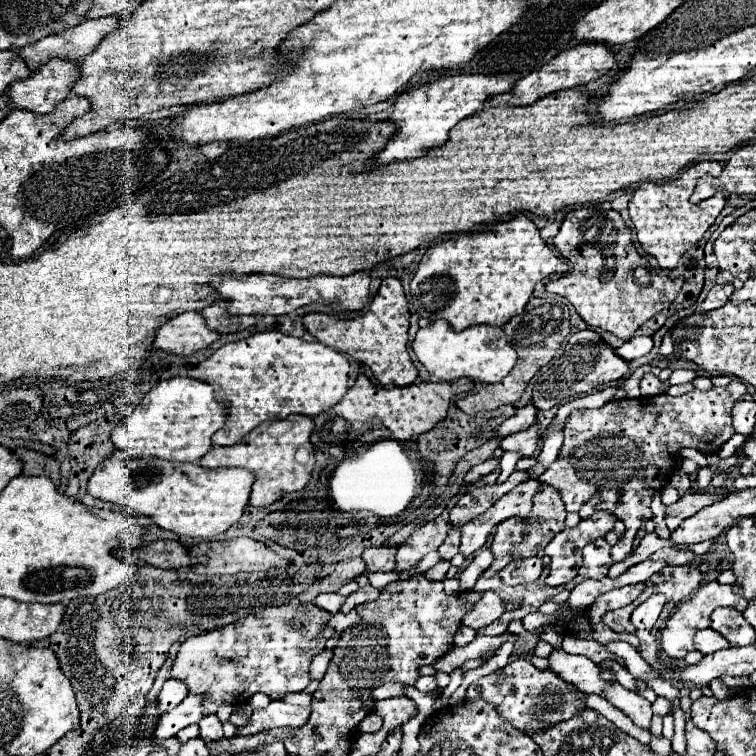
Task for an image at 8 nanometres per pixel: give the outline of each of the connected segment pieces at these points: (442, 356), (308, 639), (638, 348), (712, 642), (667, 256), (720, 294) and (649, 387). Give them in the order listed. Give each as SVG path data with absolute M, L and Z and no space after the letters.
M444 320L428 322L416 332L412 350L422 366L438 380L470 378L486 384L500 382L516 364L516 352L506 340L506 334L498 326L470 326L462 332L452 330Z
M296 598L290 604L264 608L218 630L188 638L178 650L178 656L170 668L170 678L184 682L190 694L204 696L204 716L216 714L222 704L248 702L256 692L262 692L272 700L284 700L288 694L302 692L310 684L312 656L322 652L326 640L334 634L328 620L330 614L326 610L320 610L312 602L298 602Z
M634 336L628 342L624 342L620 348L616 348L616 354L624 358L626 362L640 358L652 350L652 338L650 336Z
M706 628L706 630L700 630L694 638L694 644L696 644L696 650L700 650L702 654L712 654L712 652L718 652L722 648L728 648L730 644L718 634L714 632L712 628Z
M698 162L690 168L686 168L686 172L682 172L676 180L672 182L664 182L664 184L656 184L656 182L644 182L640 184L640 188L634 192L630 204L628 204L628 212L630 218L636 226L638 232L638 242L642 244L642 248L654 256L660 264L660 268L674 268L678 264L678 260L704 236L704 232L716 222L718 214L722 212L724 204L726 204L726 196L722 192L714 194L712 198L698 202L698 204L690 204L690 196L692 196L692 188L696 186L696 182L702 176L720 176L722 166L718 162Z
M718 284L712 286L712 290L708 292L706 300L700 304L700 310L714 310L714 308L724 306L730 300L734 290L736 290L734 286L718 286Z
M644 374L642 382L640 382L640 394L642 396L654 396L654 394L660 394L664 388L662 388L662 382L652 376L652 374Z

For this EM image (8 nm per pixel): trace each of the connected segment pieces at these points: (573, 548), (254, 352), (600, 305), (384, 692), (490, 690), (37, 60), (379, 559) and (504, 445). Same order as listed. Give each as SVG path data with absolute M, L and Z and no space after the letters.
M594 512L590 518L580 520L578 526L566 528L554 536L554 540L544 548L544 554L552 558L546 584L562 586L568 584L582 566L582 548L596 538L606 536L614 528L616 518L608 512Z
M260 332L230 342L202 364L188 368L188 376L212 384L218 392L218 402L228 408L224 428L212 436L212 444L218 446L238 444L250 430L270 418L290 414L314 418L328 412L348 392L348 372L350 362L344 354L320 342L306 342L282 332Z
M594 210L582 220L576 218L576 212L570 212L552 244L572 262L574 270L548 282L546 290L568 298L588 326L608 330L618 338L630 338L646 320L668 308L684 284L682 276L660 276L650 262L638 254L630 228L616 210Z
M384 684L384 686L378 686L372 690L372 696L376 700L394 698L394 696L402 696L402 694L404 694L404 684Z
M518 658L504 666L502 670L496 670L488 676L484 676L470 684L466 692L465 701L486 700L496 704L498 714L506 718L510 724L514 724L524 734L532 734L536 730L542 730L546 726L558 724L562 720L568 720L584 710L584 694L574 690L570 684L566 684L562 678L558 678L552 670L538 670L532 666L530 660Z
M122 16L112 18L98 18L98 20L84 20L72 30L64 30L62 34L52 34L42 38L40 42L32 46L24 46L18 50L18 54L28 62L30 70L38 70L42 64L46 64L52 58L64 58L64 60L82 60L90 54L92 48L96 48L108 32L116 30L120 26Z
M372 546L366 548L362 554L362 560L366 562L370 572L390 572L396 568L396 558L394 558L394 548L386 546Z
M538 424L530 426L528 430L522 430L518 434L510 434L500 442L502 450L514 450L520 454L520 458L528 458L538 448Z

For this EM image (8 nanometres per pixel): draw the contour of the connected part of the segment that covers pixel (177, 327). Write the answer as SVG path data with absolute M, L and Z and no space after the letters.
M184 312L166 322L156 332L154 346L170 354L190 356L198 350L208 348L218 338L220 334L206 326L202 312Z

